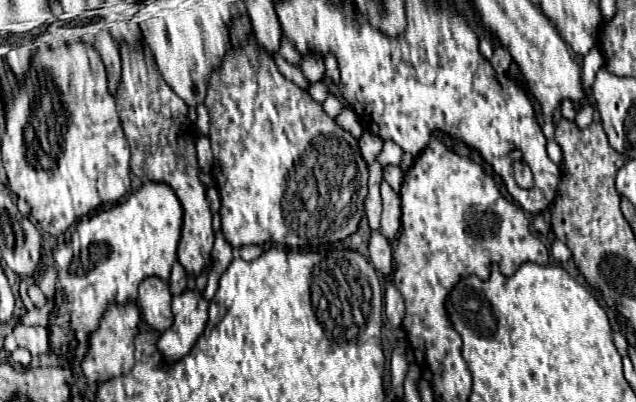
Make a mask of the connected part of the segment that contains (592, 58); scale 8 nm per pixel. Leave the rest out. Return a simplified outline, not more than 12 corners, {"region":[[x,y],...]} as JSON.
{"region":[[599,46],[583,58],[581,77],[588,97],[603,64]]}

